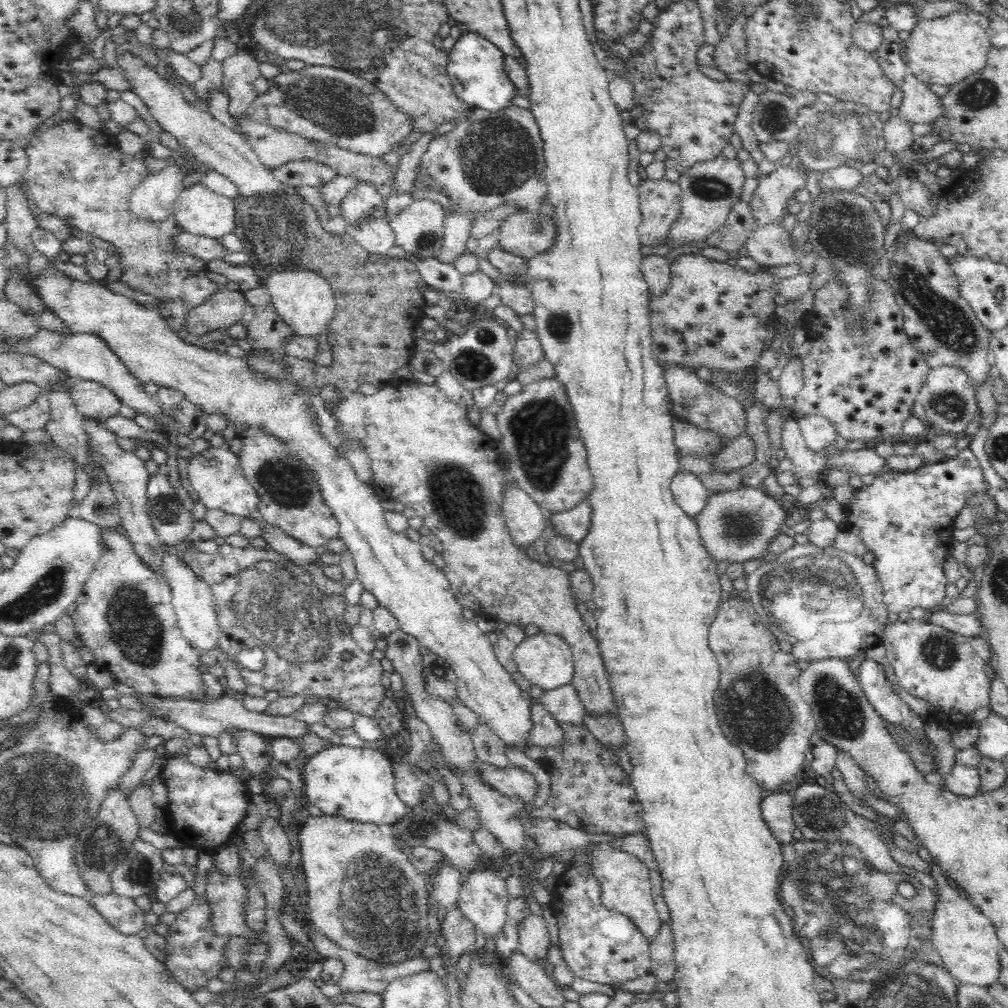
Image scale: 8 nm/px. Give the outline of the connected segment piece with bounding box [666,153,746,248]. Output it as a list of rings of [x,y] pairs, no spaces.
[[[721,153],[712,160],[696,162],[692,168],[686,169],[678,179],[682,190],[681,213],[669,230],[666,244],[673,243],[675,248],[690,241],[704,241],[710,233],[722,228],[730,209],[741,199],[744,180],[742,162],[736,157],[730,160]]]

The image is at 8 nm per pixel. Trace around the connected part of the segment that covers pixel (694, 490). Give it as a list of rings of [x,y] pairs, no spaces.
[[[677,473],[671,482],[671,491],[674,500],[694,518],[694,514],[698,514],[708,500],[709,490],[704,483],[694,474]]]

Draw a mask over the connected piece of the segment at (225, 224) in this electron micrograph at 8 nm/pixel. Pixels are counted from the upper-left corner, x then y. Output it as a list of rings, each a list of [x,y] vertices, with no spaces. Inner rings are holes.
[[[197,183],[180,194],[173,215],[186,232],[219,239],[235,232],[236,213],[233,198]]]

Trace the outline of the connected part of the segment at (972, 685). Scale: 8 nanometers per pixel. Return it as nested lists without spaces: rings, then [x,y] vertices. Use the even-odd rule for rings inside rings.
[[[923,619],[897,620],[884,630],[882,643],[898,684],[906,693],[933,706],[933,714],[929,719],[934,720],[935,725],[946,728],[950,716],[961,713],[966,718],[960,722],[961,728],[971,721],[973,711],[990,705],[991,681],[984,670],[985,661],[974,651],[965,636]]]

